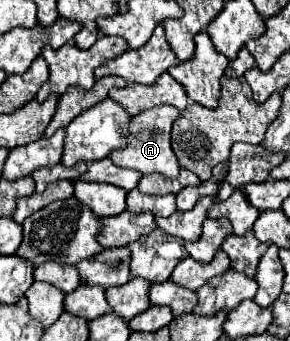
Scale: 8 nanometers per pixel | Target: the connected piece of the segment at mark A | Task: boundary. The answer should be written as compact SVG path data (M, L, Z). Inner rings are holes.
M163 105L163 107L155 107L151 111L143 111L135 117L131 117L129 127L125 131L127 137L127 147L117 149L111 153L111 159L115 165L119 167L129 167L129 169L137 169L141 173L159 173L163 177L175 179L179 175L179 163L173 155L171 149L171 129L173 123L179 119L179 111L171 105Z

